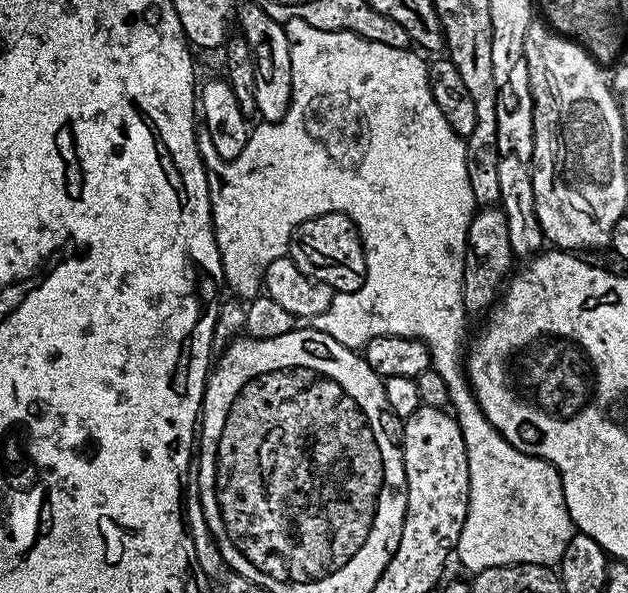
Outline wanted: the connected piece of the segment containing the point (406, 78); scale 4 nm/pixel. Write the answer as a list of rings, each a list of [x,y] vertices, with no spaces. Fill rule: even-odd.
[[[290,19],[283,22],[284,30],[290,43],[290,67],[292,68],[292,102],[286,115],[280,121],[261,120],[260,126],[251,130],[246,147],[242,155],[231,159],[218,155],[214,141],[210,138],[209,129],[202,126],[197,128],[196,142],[199,145],[199,155],[203,159],[204,169],[207,171],[208,194],[214,210],[212,230],[218,243],[220,262],[224,272],[223,284],[228,285],[243,299],[261,296],[262,278],[264,267],[269,265],[276,257],[285,256],[288,245],[292,241],[292,233],[304,221],[311,217],[326,215],[327,213],[344,213],[356,224],[360,233],[360,241],[364,245],[364,258],[366,259],[366,275],[362,287],[357,293],[336,293],[332,298],[330,307],[322,315],[314,319],[314,327],[330,339],[338,339],[348,349],[363,350],[364,345],[375,337],[398,335],[399,337],[417,337],[419,341],[428,346],[432,354],[431,368],[445,380],[449,389],[448,404],[454,414],[462,437],[466,439],[466,457],[470,463],[470,503],[468,504],[468,518],[462,527],[462,535],[458,539],[454,550],[455,560],[460,560],[466,568],[472,569],[473,574],[481,573],[490,567],[503,565],[546,565],[555,566],[560,560],[562,551],[566,551],[566,543],[570,543],[574,526],[568,514],[568,501],[564,498],[564,488],[560,482],[560,473],[541,457],[531,457],[519,453],[509,441],[486,419],[476,402],[476,395],[468,381],[466,372],[466,340],[464,341],[464,264],[468,250],[468,232],[472,215],[478,206],[474,199],[474,191],[470,191],[470,179],[466,175],[466,145],[454,130],[442,111],[438,111],[438,103],[434,103],[430,83],[428,82],[429,62],[419,57],[419,52],[412,53],[408,49],[386,47],[386,43],[374,43],[360,37],[356,33],[343,33],[342,31],[326,31],[318,27],[310,27],[302,19]]]

